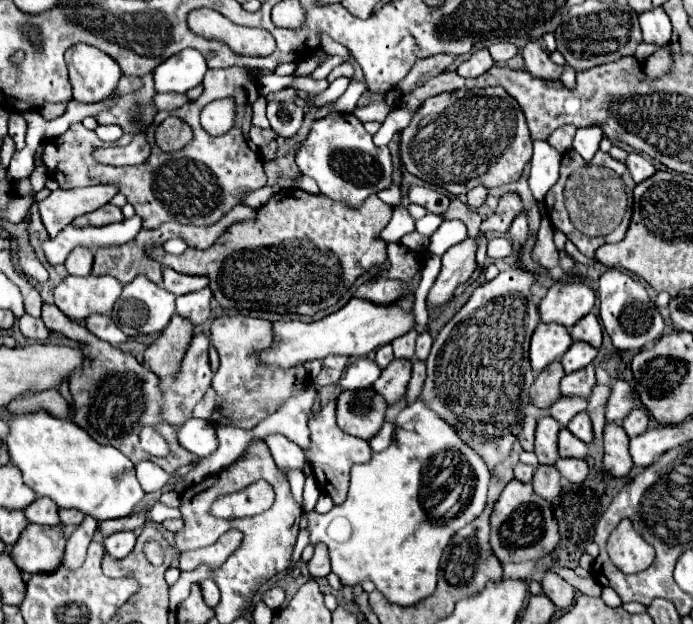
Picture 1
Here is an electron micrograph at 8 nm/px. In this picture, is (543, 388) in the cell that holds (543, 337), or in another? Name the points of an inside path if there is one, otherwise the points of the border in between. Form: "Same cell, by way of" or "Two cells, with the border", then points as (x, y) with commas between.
Two cells, with the border (536, 376), (542, 370), (544, 370), (544, 368), (547, 368), (552, 362), (561, 361)

